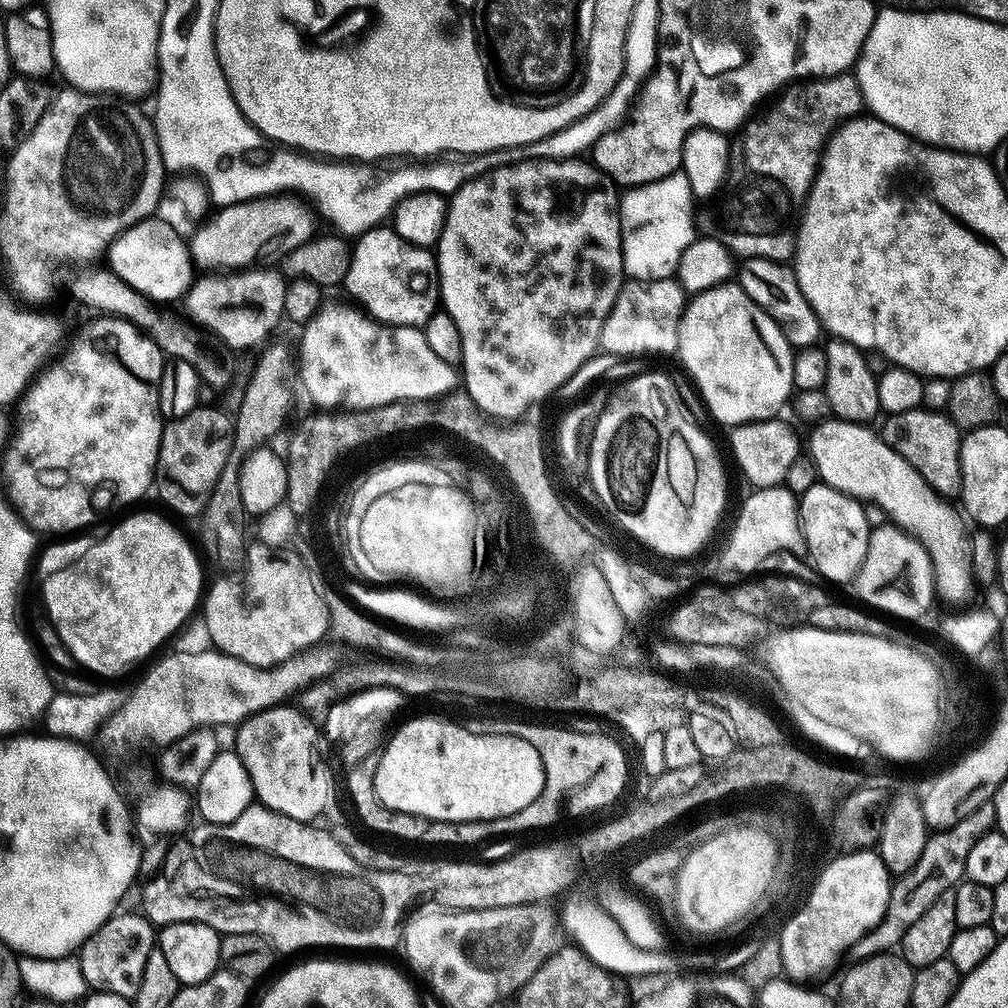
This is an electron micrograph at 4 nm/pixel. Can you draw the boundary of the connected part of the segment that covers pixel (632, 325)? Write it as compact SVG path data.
M675 279L667 280L633 280L621 284L620 292L616 295L603 326L600 327L600 348L613 352L616 358L633 358L643 352L669 352L676 350L676 330L680 325L680 315L684 313L686 293Z

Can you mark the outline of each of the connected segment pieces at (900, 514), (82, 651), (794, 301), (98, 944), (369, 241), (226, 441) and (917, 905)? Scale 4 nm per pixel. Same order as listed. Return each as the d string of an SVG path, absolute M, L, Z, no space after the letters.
M835 418L815 425L808 444L806 440L806 452L814 462L817 477L855 500L882 506L889 521L909 532L928 552L935 595L945 596L952 604L962 603L972 592L972 580L974 584L972 541L969 529L964 529L965 517L959 511L956 513L948 505L951 503L935 492L918 470L885 442L879 431L870 429Z
M136 512L133 514L133 516L128 516L125 518L125 520L120 520L117 522L116 525L113 526L112 529L109 530L108 533L105 534L104 537L101 538L100 541L96 541L94 537L92 536L84 536L88 534L80 534L77 535L75 538L68 538L65 540L68 540L65 542L65 544L52 544L49 546L48 549L41 551L38 556L38 564L40 560L40 576L42 579L44 579L44 608L46 611L48 611L48 616L46 616L47 623L50 623L54 625L56 628L56 633L59 634L59 636L62 638L62 642L68 649L70 650L70 654L73 658L76 659L77 665L82 669L89 668L92 673L95 674L97 677L100 676L116 676L119 674L119 672L124 672L127 670L128 667L131 666L131 664L136 664L139 662L139 660L144 660L147 658L148 655L151 654L152 651L155 650L156 647L159 646L160 643L163 642L164 639L167 638L167 636L170 636L170 638L175 637L177 633L181 631L182 628L186 624L188 624L190 617L197 611L198 605L201 603L202 600L202 588L200 592L200 583L203 582L204 576L202 573L200 573L200 560L198 557L196 557L196 552L194 549L191 548L190 545L188 545L188 540L186 537L183 536L182 533L179 532L178 529L175 528L174 525L171 524L170 521L167 520L164 516L159 516L156 512Z
M757 256L747 257L738 268L738 283L746 295L767 314L782 330L786 342L793 349L811 348L822 336L820 319L814 314L810 302L802 294L796 281L795 271L787 263L778 260L767 260Z
M117 911L89 940L80 945L78 959L82 978L86 978L92 992L109 992L131 998L138 994L138 982L142 982L142 970L146 970L146 958L150 958L150 954L157 947L158 932L152 921L139 911L136 911L137 913L124 911Z
M377 226L375 228L371 228L369 232L364 232L361 236L355 237L354 243L351 245L351 249L352 261L350 262L350 270L346 274L342 288L343 291L346 290L353 296L351 299L355 301L363 311L367 312L373 320L378 320L381 324L395 326L397 328L420 328L436 311L438 311L438 305L440 304L440 271L436 269L436 257L432 248L423 248L417 244L406 242L406 238L402 238L397 234L395 228L391 226Z
M197 406L190 410L190 414L168 420L164 425L156 459L154 492L160 495L166 507L173 508L180 516L199 517L203 513L214 490L214 482L218 482L218 474L222 474L222 466L226 466L226 458L230 458L234 420L218 407Z
M991 802L978 806L966 818L962 818L954 826L933 831L925 842L918 862L908 873L901 875L893 883L890 902L886 906L886 914L867 932L852 948L851 955L857 961L865 960L871 956L891 953L899 949L902 938L910 926L914 926L915 920L920 917L927 908L944 892L951 892L961 880L965 879L966 858L970 855L970 849L974 842L982 838L987 832L993 831L996 826L996 814Z

